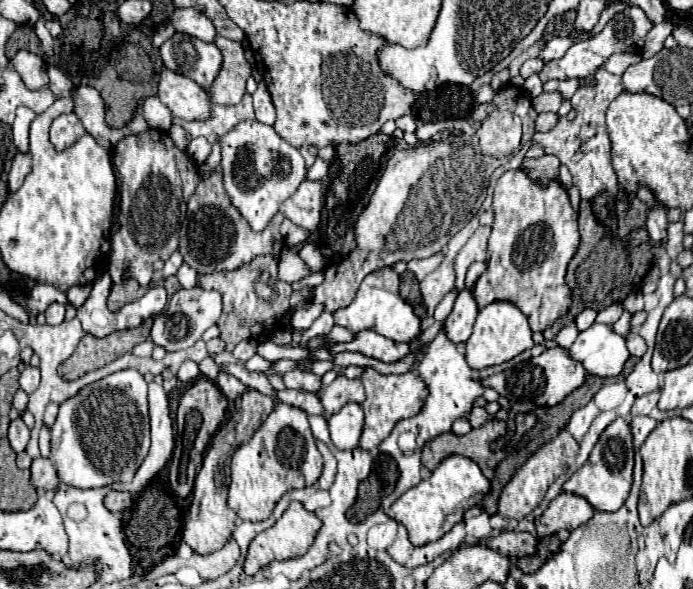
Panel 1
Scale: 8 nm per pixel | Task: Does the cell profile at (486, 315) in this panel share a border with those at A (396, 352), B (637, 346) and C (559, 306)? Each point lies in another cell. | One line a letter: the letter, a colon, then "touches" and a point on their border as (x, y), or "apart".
A: apart
B: apart
C: touches (516, 307)

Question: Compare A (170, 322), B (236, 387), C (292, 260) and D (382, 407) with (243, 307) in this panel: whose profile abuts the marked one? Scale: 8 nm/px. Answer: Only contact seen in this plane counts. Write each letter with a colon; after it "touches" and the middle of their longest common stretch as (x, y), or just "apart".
A: touches (221, 299)
B: apart
C: touches (278, 276)
D: apart

